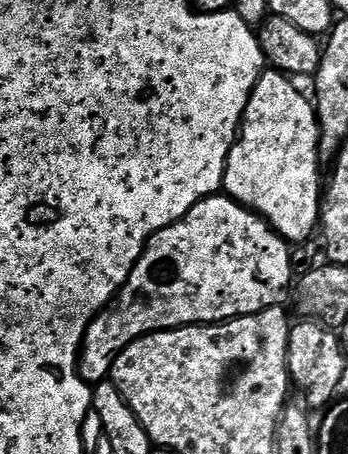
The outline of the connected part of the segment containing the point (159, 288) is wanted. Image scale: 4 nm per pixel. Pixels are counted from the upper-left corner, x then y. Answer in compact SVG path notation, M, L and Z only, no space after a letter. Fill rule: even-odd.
M215 194L196 202L184 218L169 224L152 236L136 262L128 282L113 301L106 305L88 326L78 372L93 386L109 377L114 360L129 344L149 332L165 332L168 328L189 328L191 324L222 324L237 316L256 314L265 308L281 305L286 287L295 279L291 245L279 236L261 216L238 204L225 194Z

